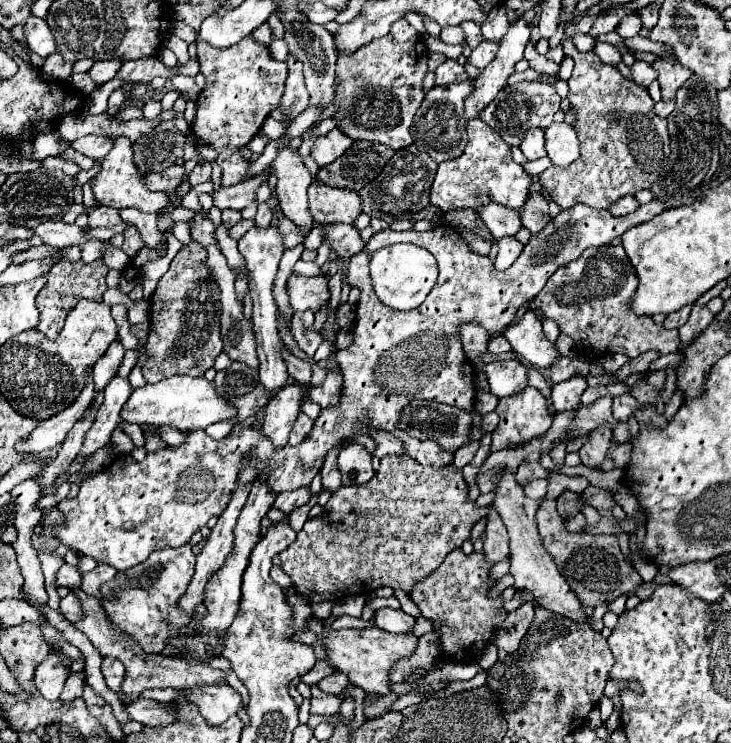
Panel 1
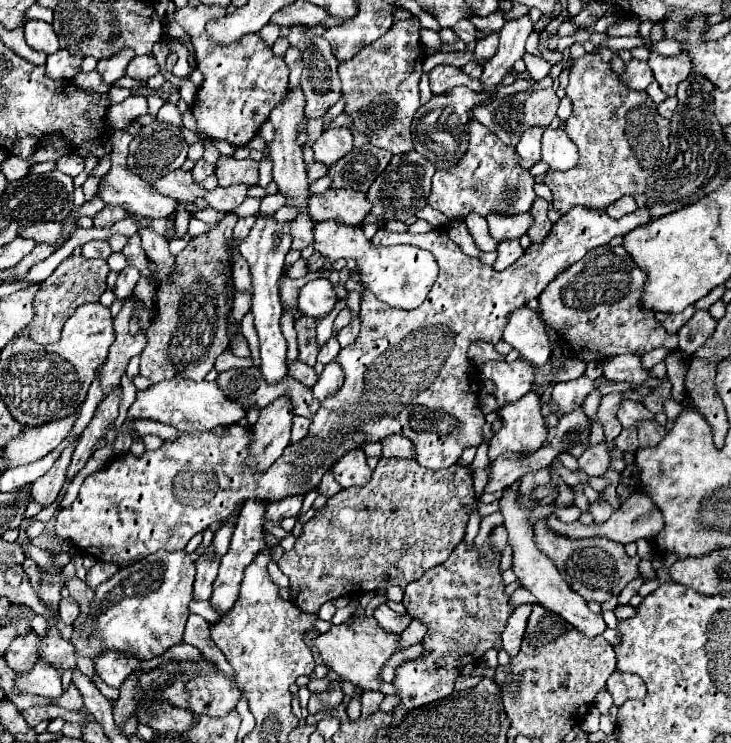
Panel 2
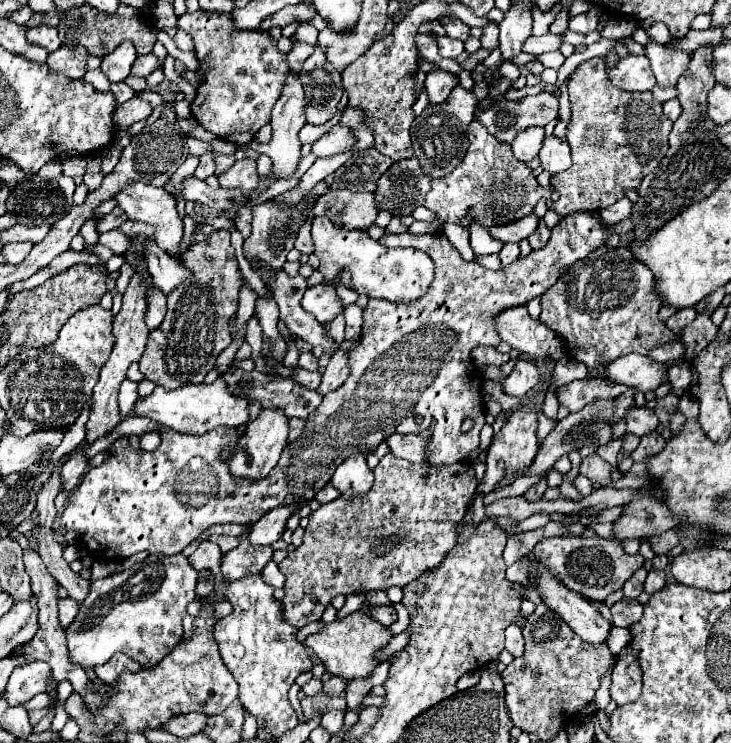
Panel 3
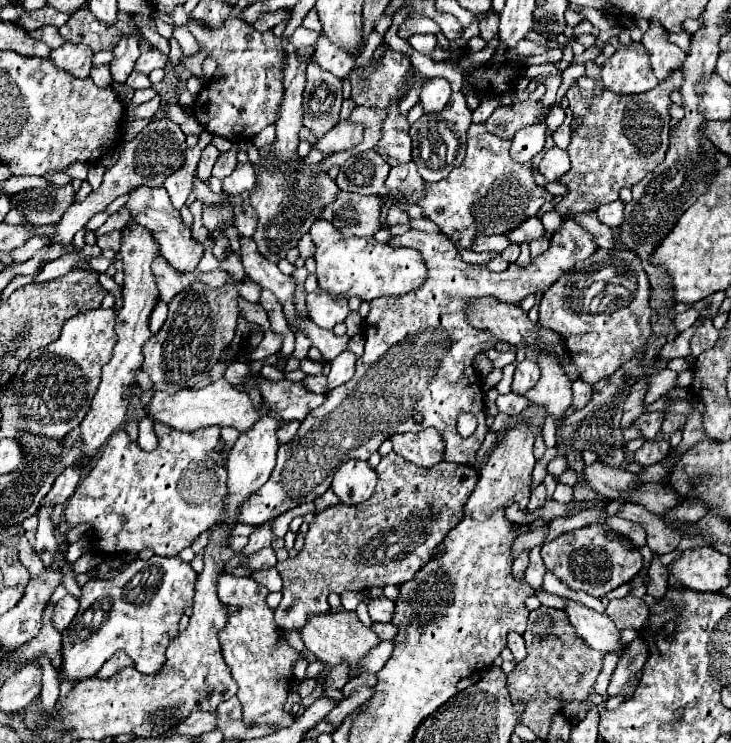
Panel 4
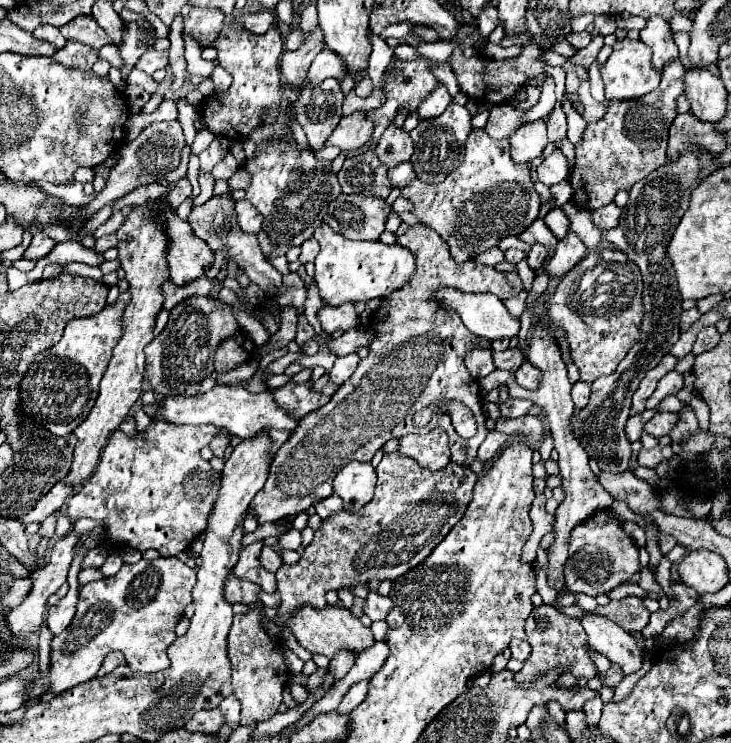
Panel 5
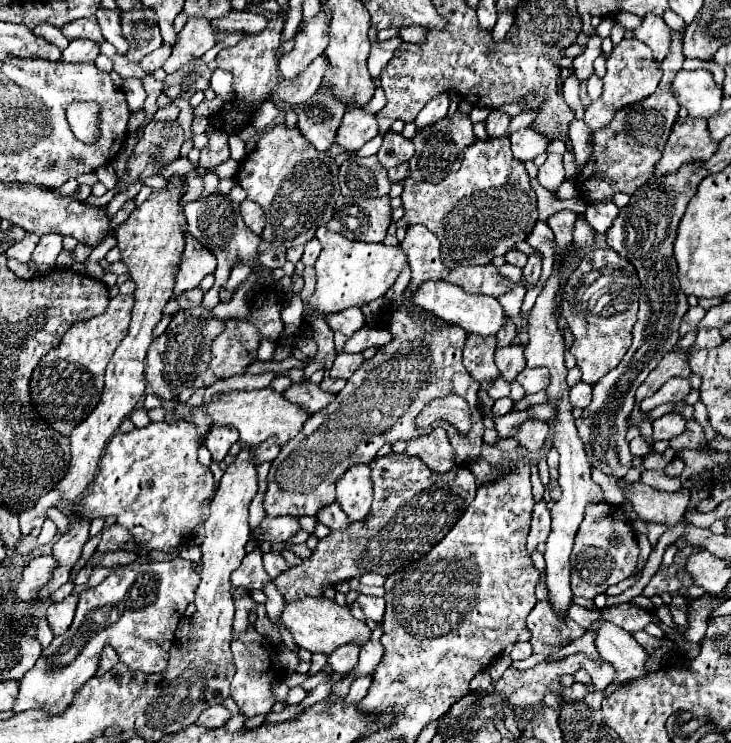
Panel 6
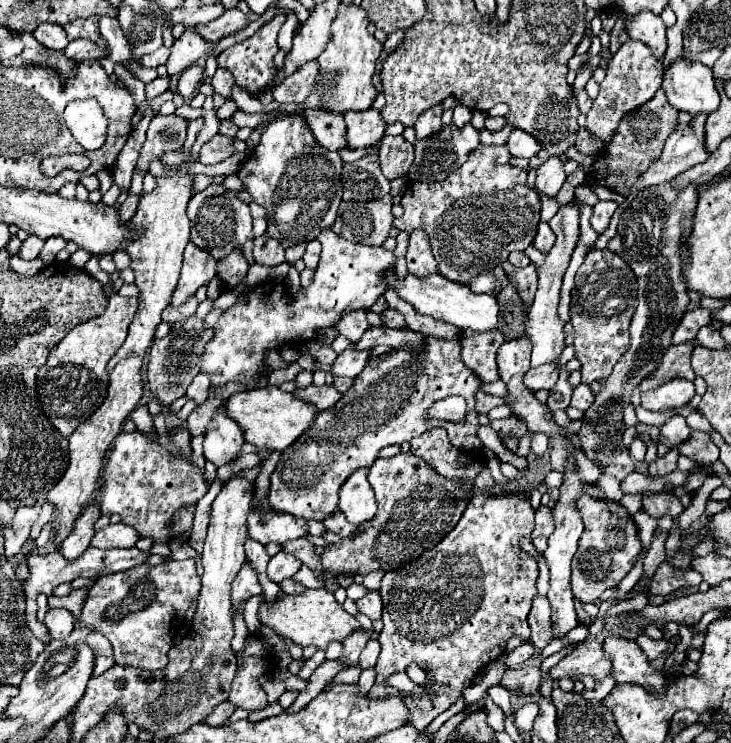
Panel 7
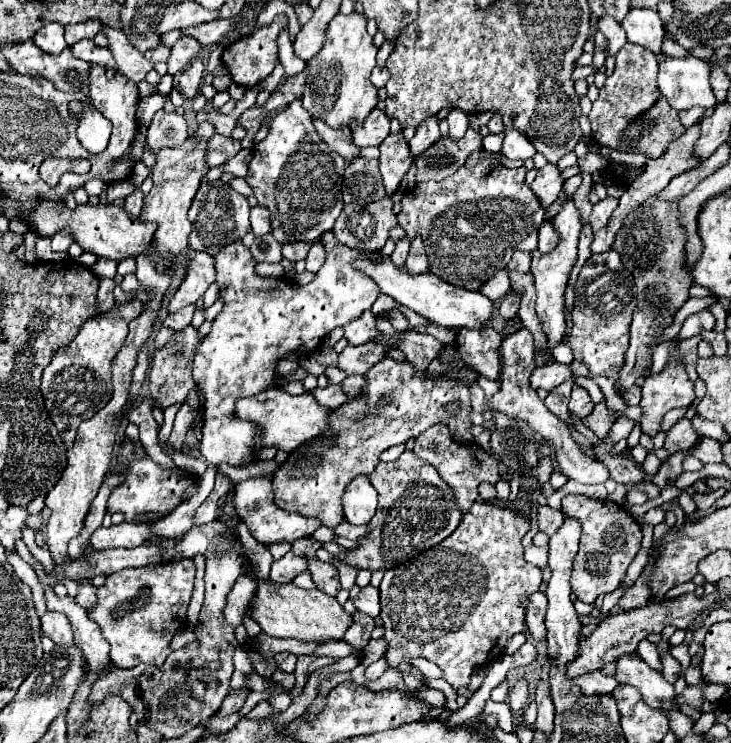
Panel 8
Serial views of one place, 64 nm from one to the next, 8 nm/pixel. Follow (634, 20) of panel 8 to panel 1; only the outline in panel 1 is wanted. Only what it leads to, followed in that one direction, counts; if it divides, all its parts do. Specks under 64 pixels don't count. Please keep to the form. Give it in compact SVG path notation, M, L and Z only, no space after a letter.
M658 58L652 62L652 66L658 72L658 82L662 88L662 100L676 98L678 88L692 76L692 70L684 68L678 60Z

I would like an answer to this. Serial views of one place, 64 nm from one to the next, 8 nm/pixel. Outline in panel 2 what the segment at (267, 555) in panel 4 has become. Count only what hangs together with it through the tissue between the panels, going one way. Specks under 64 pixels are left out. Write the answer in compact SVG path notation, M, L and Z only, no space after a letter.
M246 502L240 516L238 516L238 522L236 522L236 528L234 528L234 536L232 536L232 542L230 542L230 550L222 556L220 560L220 570L218 570L218 578L214 582L214 592L212 592L212 606L222 610L222 612L228 612L232 606L234 606L234 600L238 598L238 584L242 582L242 576L244 576L244 570L246 566L250 566L250 562L254 562L254 558L266 550L266 542L264 542L264 536L262 536L262 516L264 516L264 510L266 506L262 506L262 502Z

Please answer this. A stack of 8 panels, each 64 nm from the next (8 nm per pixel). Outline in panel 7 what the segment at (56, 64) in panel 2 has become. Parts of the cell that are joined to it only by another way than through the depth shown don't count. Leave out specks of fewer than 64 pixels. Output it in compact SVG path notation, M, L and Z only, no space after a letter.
M74 40L66 46L66 56L74 60L100 60L108 56L106 48L100 48L96 42L90 40Z

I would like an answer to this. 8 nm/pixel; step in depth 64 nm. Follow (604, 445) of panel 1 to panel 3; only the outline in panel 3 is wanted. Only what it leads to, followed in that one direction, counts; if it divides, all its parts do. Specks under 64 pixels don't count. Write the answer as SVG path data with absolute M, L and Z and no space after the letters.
M596 454L588 456L582 460L580 464L580 474L584 474L586 478L590 478L592 484L600 484L602 488L604 486L612 486L612 466L608 462L604 462L602 458L598 458Z

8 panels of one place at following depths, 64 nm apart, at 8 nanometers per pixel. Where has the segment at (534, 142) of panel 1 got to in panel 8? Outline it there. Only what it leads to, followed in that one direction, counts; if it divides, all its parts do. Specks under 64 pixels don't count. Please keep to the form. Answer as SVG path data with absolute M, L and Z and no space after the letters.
M506 130L504 132L504 142L502 142L502 156L510 158L510 160L528 160L536 154L534 146L530 144L530 140L518 132L518 130Z

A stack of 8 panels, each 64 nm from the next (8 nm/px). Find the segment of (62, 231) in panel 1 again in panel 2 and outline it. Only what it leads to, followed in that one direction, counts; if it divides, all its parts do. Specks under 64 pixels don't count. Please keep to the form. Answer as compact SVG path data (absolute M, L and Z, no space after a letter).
M40 222L38 226L20 226L18 228L18 236L20 238L32 238L34 242L46 242L46 244L54 244L54 242L62 242L62 224L58 222Z

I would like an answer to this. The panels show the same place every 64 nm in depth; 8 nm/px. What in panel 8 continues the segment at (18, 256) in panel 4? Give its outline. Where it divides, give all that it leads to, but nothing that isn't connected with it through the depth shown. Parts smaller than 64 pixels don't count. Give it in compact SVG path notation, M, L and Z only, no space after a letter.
M60 230L52 238L52 250L54 252L68 252L72 242L74 242L74 238L70 238L70 230Z

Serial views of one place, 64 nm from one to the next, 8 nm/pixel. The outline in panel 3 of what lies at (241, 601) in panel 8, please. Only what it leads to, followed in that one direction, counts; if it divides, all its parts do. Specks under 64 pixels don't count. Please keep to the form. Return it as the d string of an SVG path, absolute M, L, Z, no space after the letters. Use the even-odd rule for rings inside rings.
M282 506L278 510L270 510L262 520L258 520L250 530L250 542L254 546L270 546L280 540L284 532L284 524L292 514L292 506ZM270 561L261 571L262 580L266 580L270 586L274 588L283 588L285 578L280 572L278 565L274 561Z

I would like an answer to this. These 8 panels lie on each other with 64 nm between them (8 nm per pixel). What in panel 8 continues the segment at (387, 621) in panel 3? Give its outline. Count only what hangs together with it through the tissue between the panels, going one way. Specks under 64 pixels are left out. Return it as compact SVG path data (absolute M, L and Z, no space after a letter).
M366 586L366 588L362 588L360 590L360 594L352 600L354 602L354 606L360 610L360 612L364 612L364 614L368 614L368 616L372 616L372 618L376 618L378 614L380 614L380 596L378 596L378 588L374 588L374 586Z

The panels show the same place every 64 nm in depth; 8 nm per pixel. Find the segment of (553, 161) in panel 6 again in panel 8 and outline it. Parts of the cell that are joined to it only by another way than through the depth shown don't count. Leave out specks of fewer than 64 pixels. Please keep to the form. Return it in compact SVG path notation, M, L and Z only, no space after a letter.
M546 164L544 168L538 170L534 182L530 184L532 192L536 194L536 198L540 200L542 208L548 208L550 204L554 204L558 200L558 194L562 190L562 176L560 176L560 170L558 166L552 166L552 164Z

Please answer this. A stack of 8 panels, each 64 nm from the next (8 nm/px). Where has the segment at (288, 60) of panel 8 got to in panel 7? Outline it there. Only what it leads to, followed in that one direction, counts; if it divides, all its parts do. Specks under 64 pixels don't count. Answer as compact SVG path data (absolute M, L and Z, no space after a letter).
M288 12L288 18L286 18L286 22L282 24L280 34L278 34L278 46L280 46L280 50L284 50L284 54L290 52L292 38L294 38L294 32L296 32L298 26L300 26L300 24L298 24L296 14L294 14L294 12Z

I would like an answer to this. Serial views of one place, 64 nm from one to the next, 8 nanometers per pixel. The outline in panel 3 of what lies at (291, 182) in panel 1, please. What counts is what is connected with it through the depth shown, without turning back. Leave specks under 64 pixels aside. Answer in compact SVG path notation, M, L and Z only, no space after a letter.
M290 70L288 72L288 78L284 82L284 90L282 90L282 96L278 98L274 110L272 110L272 128L274 128L274 134L272 134L272 140L268 144L260 144L255 140L240 148L251 148L260 154L266 154L272 158L274 162L274 174L276 178L288 178L294 174L298 162L300 162L300 140L298 140L298 132L300 128L306 124L306 118L304 118L304 90L302 90L302 82L300 78Z

